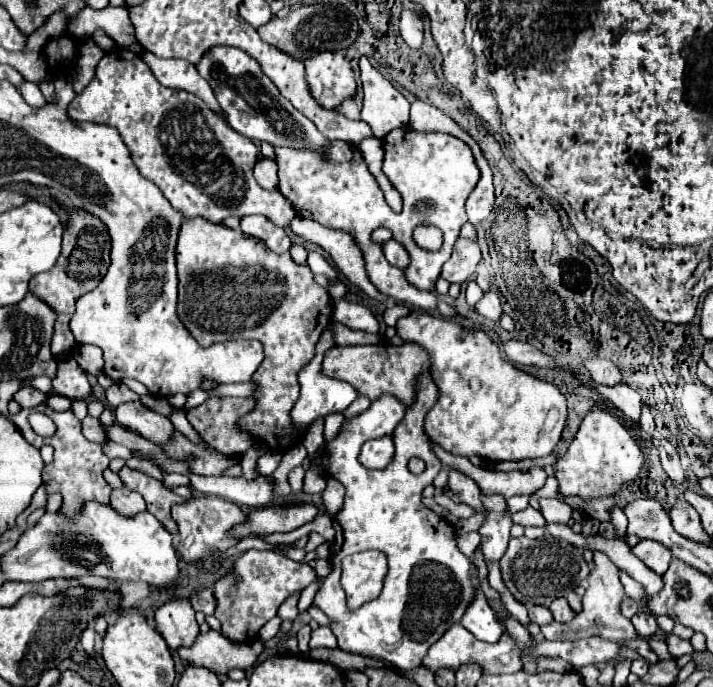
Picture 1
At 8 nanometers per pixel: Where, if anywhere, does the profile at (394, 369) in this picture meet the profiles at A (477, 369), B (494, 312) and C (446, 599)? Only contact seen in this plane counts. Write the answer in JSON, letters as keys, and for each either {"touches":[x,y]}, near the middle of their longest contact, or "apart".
{"A":{"touches":[425,349]},"B":"apart","C":{"touches":[398,399]}}

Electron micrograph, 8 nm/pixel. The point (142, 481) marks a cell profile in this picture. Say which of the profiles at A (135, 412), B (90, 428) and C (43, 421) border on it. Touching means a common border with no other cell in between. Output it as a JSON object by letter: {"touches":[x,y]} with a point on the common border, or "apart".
{"A":"apart","B":"apart","C":"apart"}

